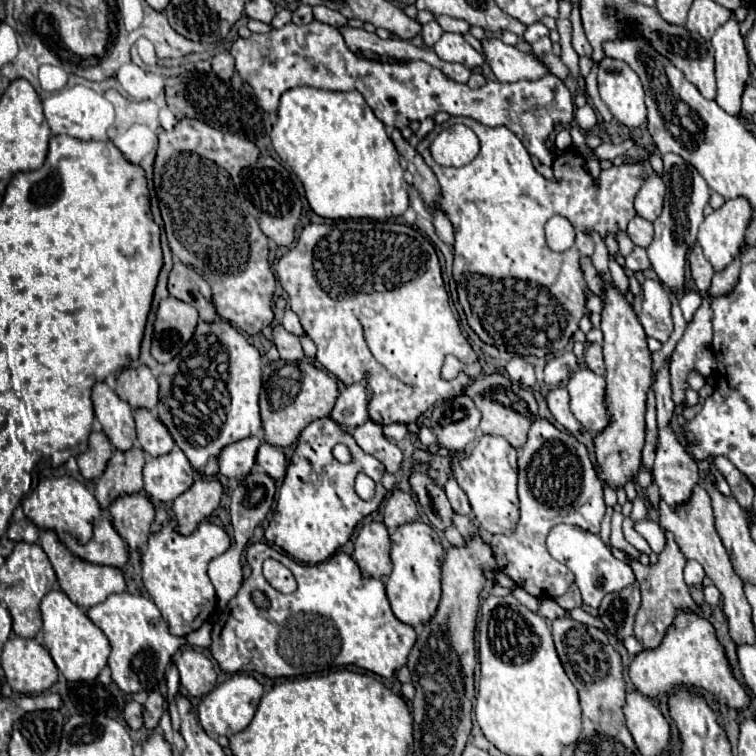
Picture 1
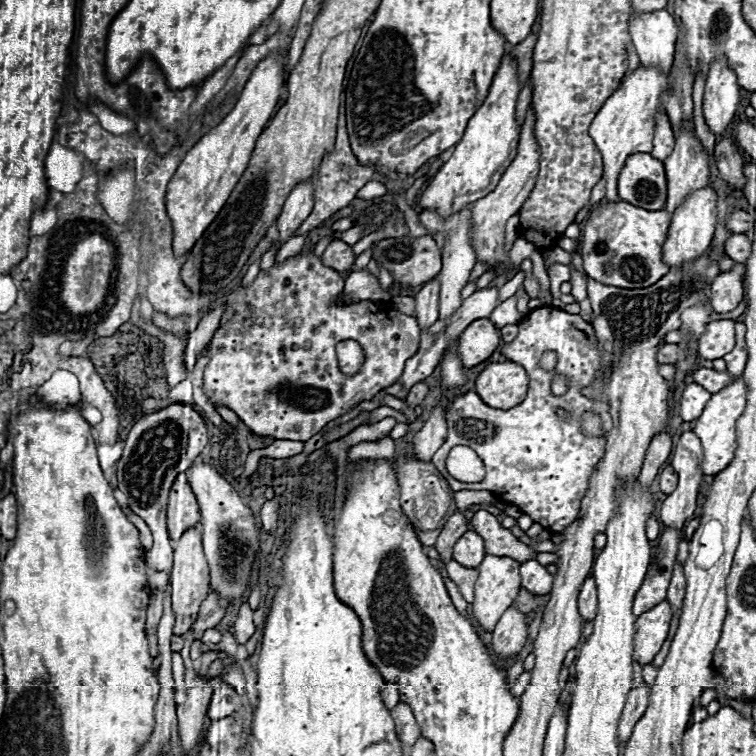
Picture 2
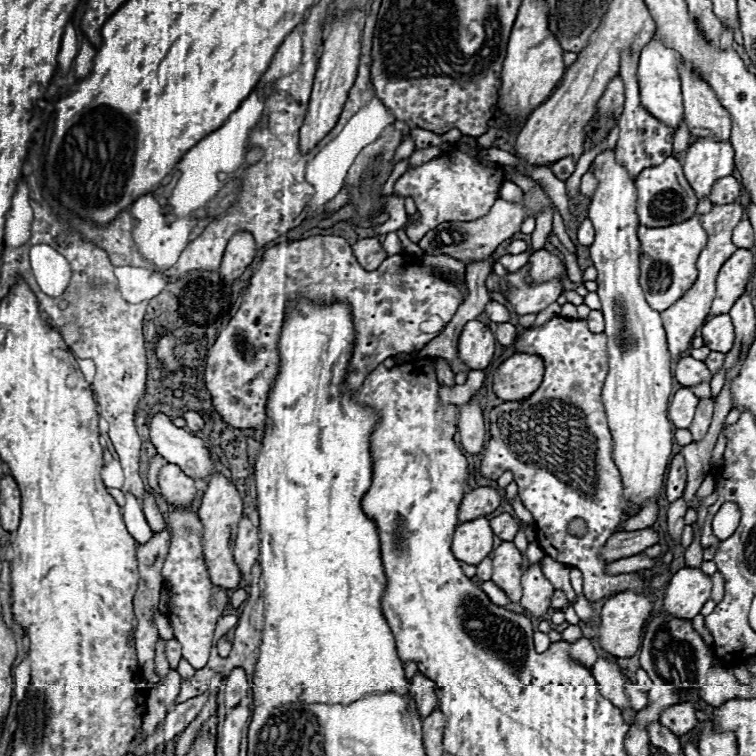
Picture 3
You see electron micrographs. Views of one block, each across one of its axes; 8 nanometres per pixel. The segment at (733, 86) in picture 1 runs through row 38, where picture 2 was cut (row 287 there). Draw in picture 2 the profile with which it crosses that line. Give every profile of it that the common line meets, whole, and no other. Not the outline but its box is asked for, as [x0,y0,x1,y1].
[712,262,744,312]

